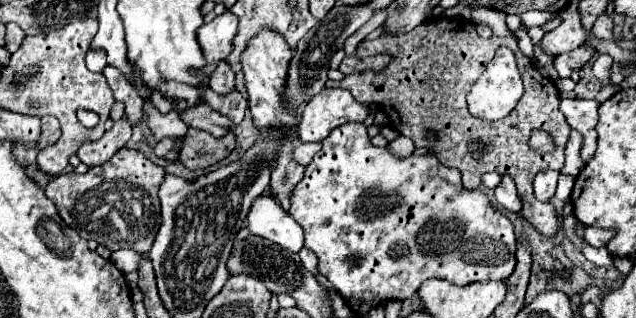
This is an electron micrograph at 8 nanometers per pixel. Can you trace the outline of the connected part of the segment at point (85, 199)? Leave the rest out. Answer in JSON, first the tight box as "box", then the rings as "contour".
{"box":[46,147,166,253],"contour":[[[122,147],[104,165],[88,173],[62,173],[46,187],[46,197],[54,201],[60,217],[80,237],[94,239],[110,251],[132,249],[148,253],[160,227],[158,189],[166,179],[164,167],[152,163],[142,151]]]}

